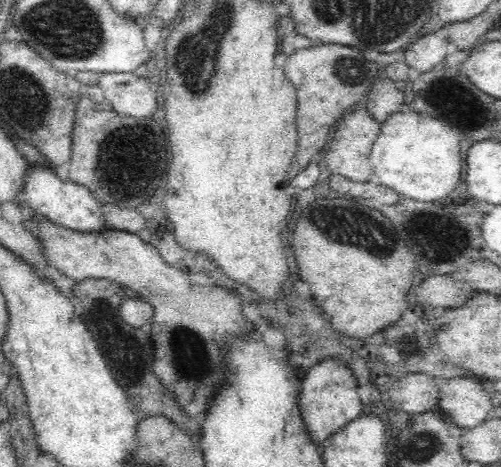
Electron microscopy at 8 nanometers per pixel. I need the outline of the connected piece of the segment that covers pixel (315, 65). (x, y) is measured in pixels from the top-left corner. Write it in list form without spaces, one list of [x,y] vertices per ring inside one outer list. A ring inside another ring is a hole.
[[[314,43],[290,54],[285,60],[283,72],[297,92],[298,144],[288,169],[288,174],[294,178],[326,149],[339,120],[351,110],[350,106],[365,96],[367,89],[378,78],[378,63],[366,59],[363,52],[353,46]]]

